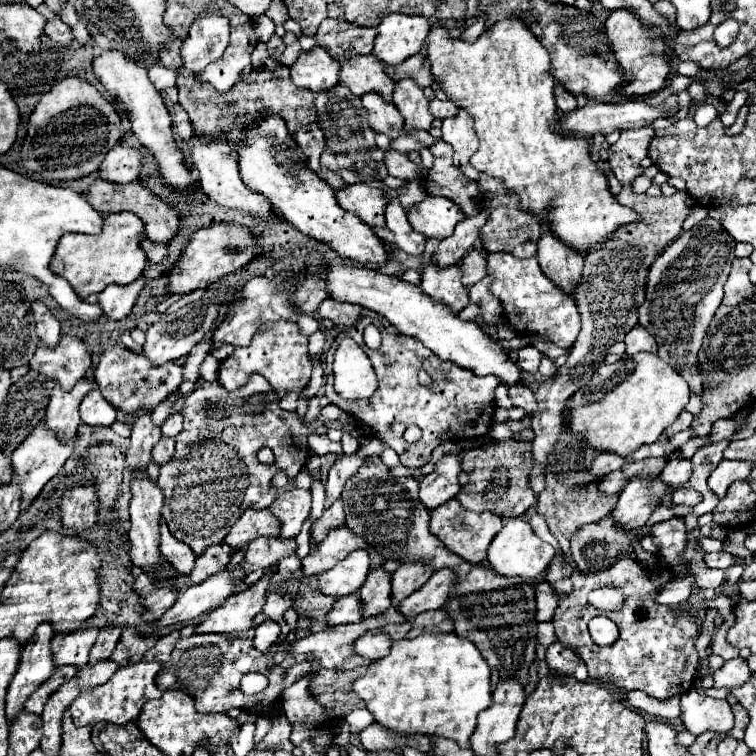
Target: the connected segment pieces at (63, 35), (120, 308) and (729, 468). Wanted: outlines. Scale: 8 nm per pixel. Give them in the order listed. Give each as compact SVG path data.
M58 17L46 21L46 35L48 35L52 41L60 43L60 45L66 45L66 43L72 41L72 31L70 31L70 27L68 27L66 23L62 23Z
M138 277L134 283L122 285L122 287L120 285L108 285L106 291L102 291L98 295L98 301L100 301L104 313L116 321L130 315L144 285L146 285L144 277Z
M722 459L718 463L718 467L712 471L710 479L708 479L708 487L718 495L724 497L726 489L730 487L730 483L734 483L736 479L748 479L750 471L752 471L754 463L750 461L736 461L736 459Z

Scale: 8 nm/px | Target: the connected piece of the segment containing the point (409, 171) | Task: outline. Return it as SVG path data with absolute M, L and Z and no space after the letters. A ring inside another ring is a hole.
M386 151L386 157L384 157L384 165L388 169L388 173L392 177L398 177L398 179L418 179L420 177L420 167L416 167L406 153L400 153L400 151Z

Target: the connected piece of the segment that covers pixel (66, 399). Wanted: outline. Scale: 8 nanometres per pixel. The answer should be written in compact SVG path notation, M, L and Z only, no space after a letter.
M86 377L78 381L70 391L60 389L60 385L52 389L50 403L46 409L46 423L52 431L60 433L60 439L70 439L76 433L80 425L80 413L78 413L80 401L92 389L96 389L96 381Z

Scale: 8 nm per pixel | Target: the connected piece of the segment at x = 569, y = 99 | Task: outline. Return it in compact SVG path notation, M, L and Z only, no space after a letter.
M556 83L556 89L554 89L554 95L556 95L556 107L560 111L570 111L570 109L576 109L576 97L572 93L568 93L560 83Z

